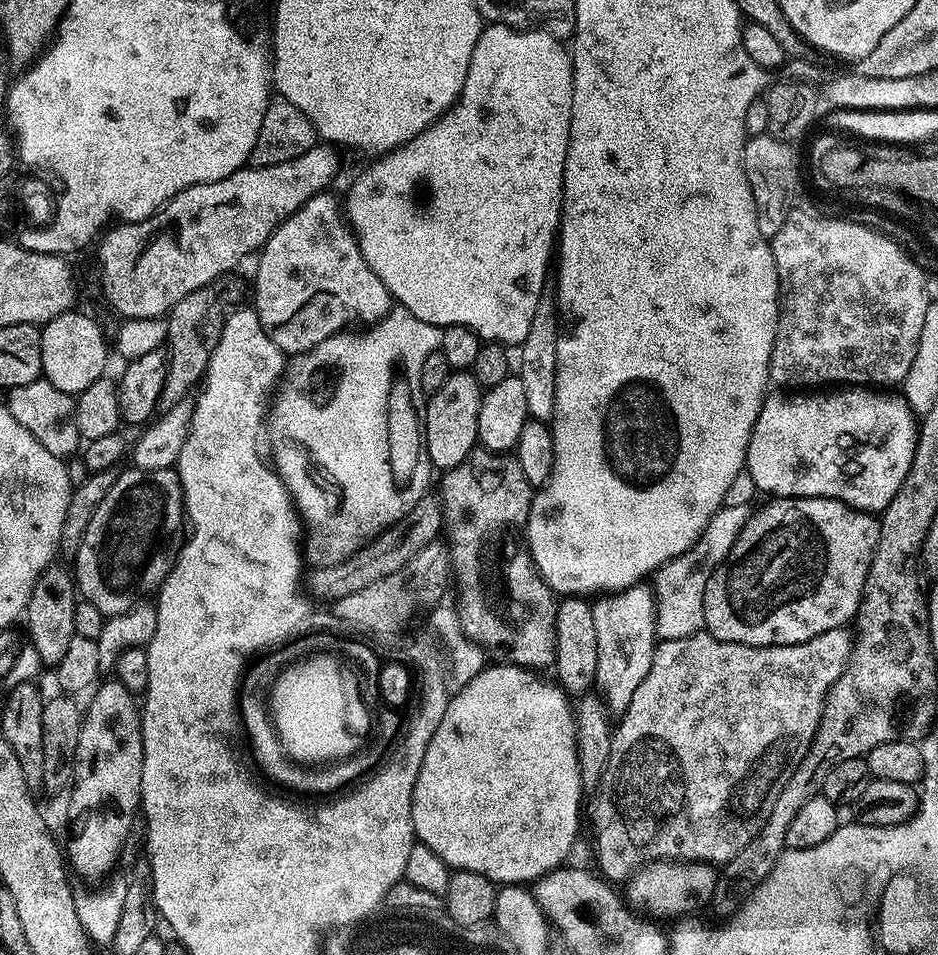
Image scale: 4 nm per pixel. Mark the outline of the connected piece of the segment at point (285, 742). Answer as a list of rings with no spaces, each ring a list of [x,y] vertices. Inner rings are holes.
[[[308,660],[308,664],[296,664],[292,672],[284,672],[284,676],[280,676],[280,684],[276,684],[276,696],[272,696],[272,712],[276,712],[276,724],[280,724],[278,734],[281,745],[288,756],[293,756],[293,761],[311,766],[315,760],[340,756],[340,753],[352,751],[352,748],[369,739],[374,716],[368,713],[368,704],[364,701],[366,692],[360,688],[357,680],[352,680],[352,674],[344,672],[336,660]]]

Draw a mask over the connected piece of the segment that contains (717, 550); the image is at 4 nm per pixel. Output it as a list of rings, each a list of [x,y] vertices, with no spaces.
[[[721,506],[710,518],[710,522],[704,527],[704,532],[696,539],[688,551],[681,556],[675,556],[670,562],[666,562],[654,573],[654,599],[656,602],[656,634],[660,640],[673,640],[674,638],[686,638],[701,631],[705,627],[704,622],[704,595],[708,579],[712,572],[730,554],[732,544],[745,521],[750,515],[749,506]]]

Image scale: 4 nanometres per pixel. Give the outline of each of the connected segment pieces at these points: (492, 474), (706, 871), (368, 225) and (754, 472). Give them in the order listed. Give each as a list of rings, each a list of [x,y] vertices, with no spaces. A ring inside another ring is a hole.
[[[473,451],[456,468],[447,469],[440,480],[438,501],[443,509],[442,536],[451,560],[454,588],[460,591],[461,628],[465,636],[486,650],[493,661],[516,664],[519,668],[541,670],[556,663],[557,593],[544,580],[532,560],[527,539],[522,538],[532,509],[533,485],[529,484],[522,466],[508,454]]]
[[[681,858],[654,860],[632,872],[626,884],[626,900],[637,913],[647,913],[652,918],[680,915],[683,917],[685,914],[692,914],[695,908],[702,907],[715,894],[716,876],[718,880],[717,869],[708,862],[693,862]]]
[[[489,23],[481,31],[474,46],[466,70],[466,80],[452,107],[417,136],[373,159],[376,161],[353,182],[352,189],[348,192],[346,220],[354,233],[356,245],[360,248],[362,258],[366,258],[370,270],[374,270],[376,277],[385,284],[389,297],[399,307],[414,314],[414,318],[422,318],[422,322],[427,324],[461,324],[473,328],[484,342],[518,346],[524,341],[530,330],[530,322],[534,322],[534,310],[538,310],[540,295],[546,286],[544,278],[548,274],[548,259],[551,256],[553,259],[554,245],[558,240],[571,117],[572,57],[569,49],[543,30],[517,30],[507,24]],[[424,188],[428,188],[428,204],[424,200],[416,201],[416,196],[422,195]]]
[[[844,386],[841,387],[841,389],[841,392],[828,392],[825,396],[800,396],[804,394],[796,394],[793,395],[796,396],[793,400],[791,400],[788,396],[772,396],[773,394],[765,395],[764,404],[760,407],[758,418],[754,422],[754,430],[750,434],[750,442],[748,443],[748,459],[746,461],[746,471],[748,471],[751,478],[753,478],[757,489],[759,489],[761,493],[772,492],[768,494],[771,494],[776,498],[783,498],[785,496],[825,496],[831,500],[840,500],[844,504],[849,504],[851,508],[860,508],[864,512],[871,512],[873,514],[883,513],[884,510],[880,507],[880,476],[884,476],[884,452],[896,452],[896,432],[900,432],[900,428],[896,428],[896,424],[900,424],[900,402],[904,397],[900,394],[892,394],[891,396],[887,396],[887,394],[884,393],[887,391],[873,390],[868,386]]]

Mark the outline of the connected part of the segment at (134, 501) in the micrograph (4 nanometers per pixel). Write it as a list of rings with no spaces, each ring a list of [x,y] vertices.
[[[128,466],[128,469],[117,475],[114,486],[110,486],[110,490],[106,494],[106,498],[102,498],[102,502],[98,502],[98,506],[94,510],[94,514],[90,518],[90,526],[86,526],[86,534],[80,540],[80,548],[75,554],[74,563],[74,583],[78,589],[79,595],[85,600],[89,600],[94,606],[98,606],[98,610],[102,610],[104,617],[117,616],[123,612],[127,612],[129,608],[136,607],[148,595],[155,593],[164,584],[164,579],[170,574],[170,570],[176,565],[176,558],[180,554],[182,545],[186,540],[186,509],[184,506],[184,487],[180,481],[180,473],[175,467],[163,468],[162,470],[142,470],[135,466]]]

